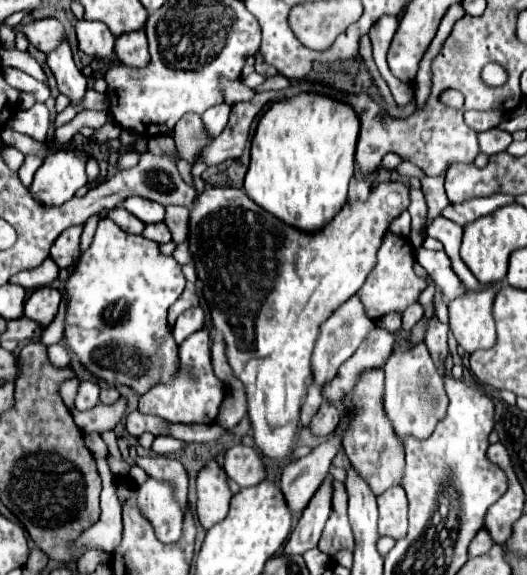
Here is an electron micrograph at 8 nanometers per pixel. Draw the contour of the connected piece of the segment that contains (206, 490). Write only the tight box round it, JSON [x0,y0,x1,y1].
[196,461,232,529]

